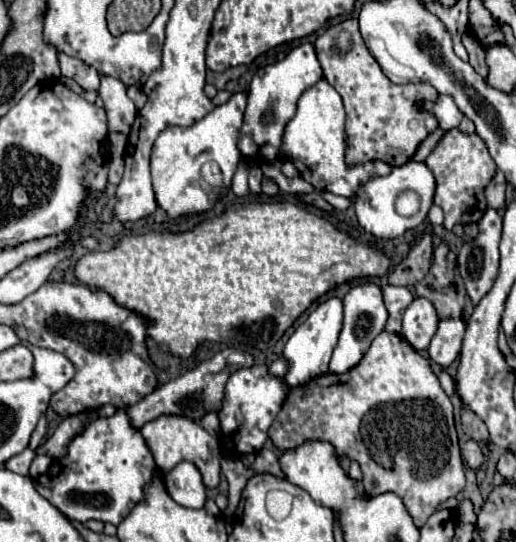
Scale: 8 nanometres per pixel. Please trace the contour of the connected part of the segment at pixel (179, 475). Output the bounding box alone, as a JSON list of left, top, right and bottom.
[165,461,205,509]

